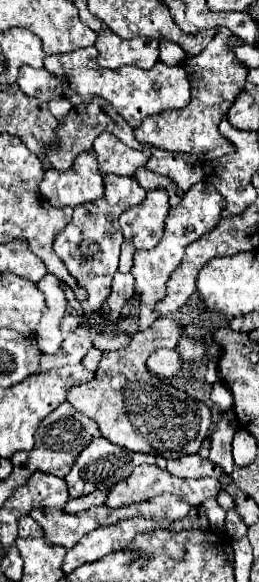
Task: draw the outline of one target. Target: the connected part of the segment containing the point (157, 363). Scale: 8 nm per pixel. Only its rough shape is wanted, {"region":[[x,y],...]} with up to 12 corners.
{"region":[[156,349],[148,357],[148,371],[176,377],[178,351]]}

